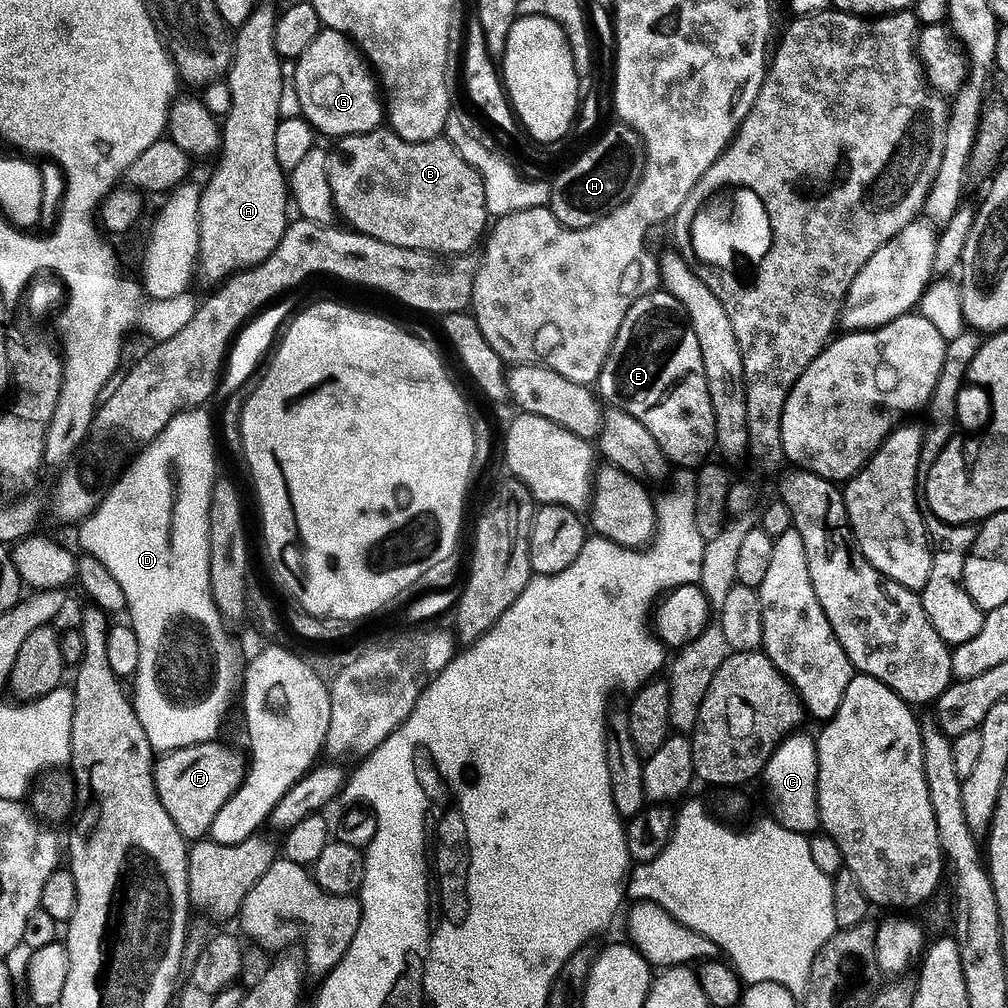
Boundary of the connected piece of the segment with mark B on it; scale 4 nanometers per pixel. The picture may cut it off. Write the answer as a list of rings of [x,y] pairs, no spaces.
[[[381,126],[375,132],[346,136],[339,141],[338,146],[340,146],[340,153],[331,157],[329,166],[330,189],[333,190],[333,202],[336,204],[337,213],[342,218],[344,215],[346,220],[344,222],[348,223],[355,231],[361,232],[363,236],[374,238],[378,242],[386,242],[390,246],[409,248],[412,252],[431,252],[433,256],[446,256],[449,258],[467,257],[466,254],[471,248],[476,246],[478,248],[481,245],[490,226],[490,213],[488,203],[486,202],[485,184],[482,182],[481,176],[474,170],[474,166],[470,166],[470,162],[466,162],[466,158],[462,158],[462,154],[458,154],[458,150],[447,138],[415,144],[414,142],[406,142],[398,133]]]

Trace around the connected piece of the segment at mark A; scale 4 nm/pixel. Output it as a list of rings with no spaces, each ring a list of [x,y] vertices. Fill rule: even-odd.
[[[257,7],[247,22],[237,29],[234,44],[233,64],[226,75],[226,86],[231,92],[231,110],[225,116],[222,122],[221,129],[221,151],[218,158],[220,164],[217,166],[214,176],[205,183],[203,187],[199,220],[200,220],[200,242],[199,242],[199,258],[197,267],[201,277],[216,282],[215,284],[223,283],[230,276],[236,275],[237,272],[244,271],[247,268],[254,268],[260,264],[264,264],[266,258],[270,256],[281,245],[282,238],[285,237],[285,232],[290,223],[290,215],[288,216],[288,206],[290,210],[290,187],[287,175],[278,166],[277,151],[275,149],[275,139],[277,137],[278,126],[283,117],[282,104],[284,102],[284,66],[283,59],[277,53],[275,48],[275,28],[277,22],[277,11],[270,8]]]

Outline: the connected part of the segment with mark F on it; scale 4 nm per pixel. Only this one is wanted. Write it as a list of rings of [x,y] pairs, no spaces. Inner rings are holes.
[[[215,740],[165,753],[153,767],[159,800],[189,842],[199,842],[211,833],[214,820],[247,776],[245,757],[243,760],[236,751],[220,743]]]

